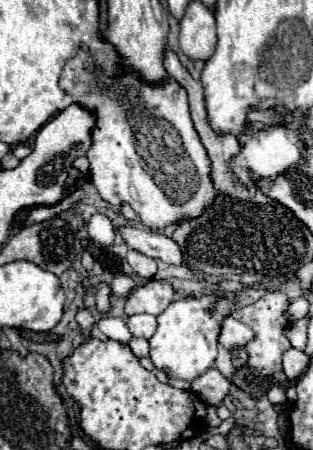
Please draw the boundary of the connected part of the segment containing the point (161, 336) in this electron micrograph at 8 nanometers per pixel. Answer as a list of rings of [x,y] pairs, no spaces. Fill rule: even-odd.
[[[214,294],[174,300],[158,316],[158,330],[150,338],[150,360],[156,370],[166,372],[170,378],[182,378],[188,382],[208,370],[218,356],[218,336],[222,330],[222,322],[224,318],[232,316],[236,308],[240,308],[236,300],[228,300]]]

